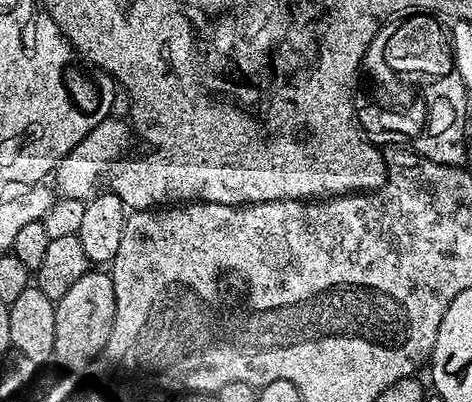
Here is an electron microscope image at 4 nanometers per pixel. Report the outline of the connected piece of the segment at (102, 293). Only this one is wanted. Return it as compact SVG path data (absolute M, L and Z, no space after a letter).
M100 268L89 269L70 284L66 296L55 299L54 358L68 368L84 370L95 363L96 357L110 340L110 328L114 328L114 284L111 273Z

